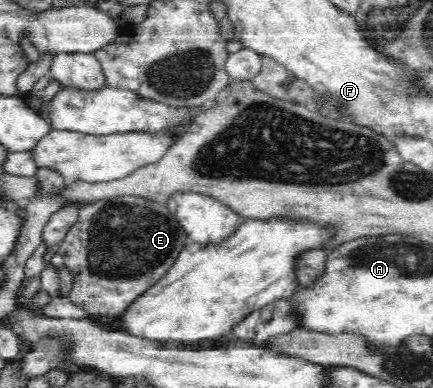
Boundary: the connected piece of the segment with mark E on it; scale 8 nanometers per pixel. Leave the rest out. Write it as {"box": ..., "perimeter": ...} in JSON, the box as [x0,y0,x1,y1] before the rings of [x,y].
{"box":[51,194,187,317],"perimeter":[[[118,194],[103,197],[84,204],[75,221],[64,235],[58,251],[51,258],[51,266],[64,269],[72,277],[70,301],[89,316],[103,315],[121,317],[141,295],[157,284],[162,276],[174,265],[180,251],[187,243],[182,224],[168,213],[163,203],[142,195]]]}

